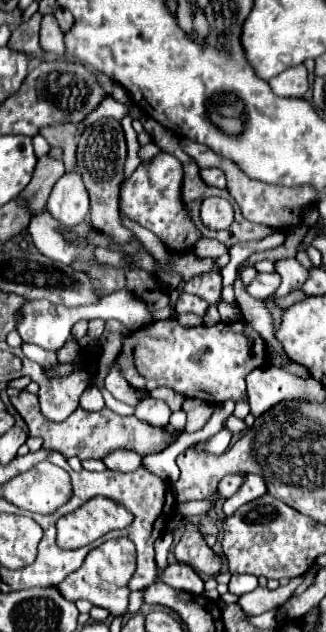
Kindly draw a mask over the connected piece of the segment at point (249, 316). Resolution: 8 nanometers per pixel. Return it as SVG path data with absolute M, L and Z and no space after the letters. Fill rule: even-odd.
M240 265L237 268L237 276L234 281L234 288L236 288L236 302L240 304L242 308L242 314L244 314L244 320L248 320L252 324L254 330L260 332L260 336L270 344L270 348L274 352L278 352L282 356L284 362L290 362L290 358L286 356L282 344L276 340L276 332L274 332L274 322L272 322L272 314L266 306L266 302L262 300L256 300L252 298L250 294L246 294L246 290L242 288L242 281L239 278L239 272L242 271L245 267Z

